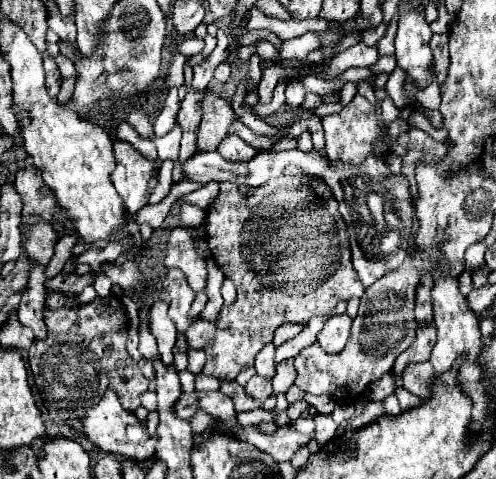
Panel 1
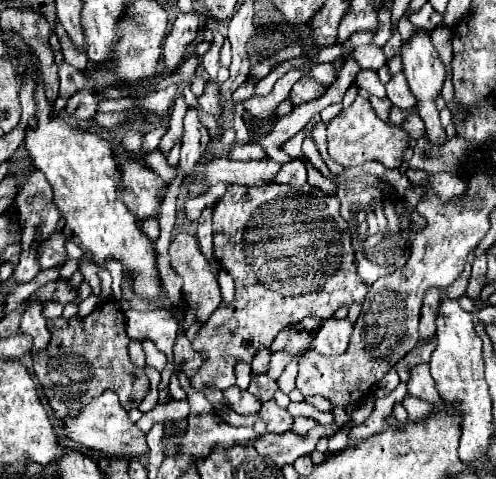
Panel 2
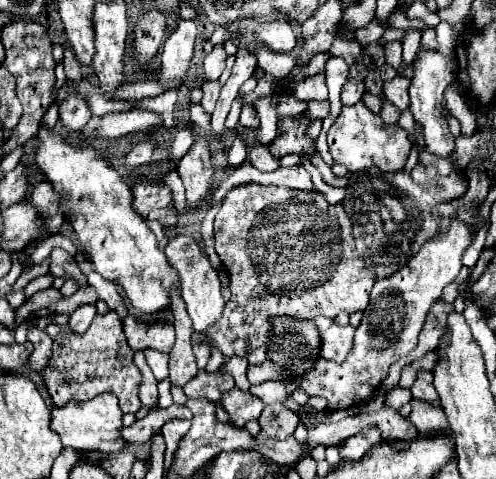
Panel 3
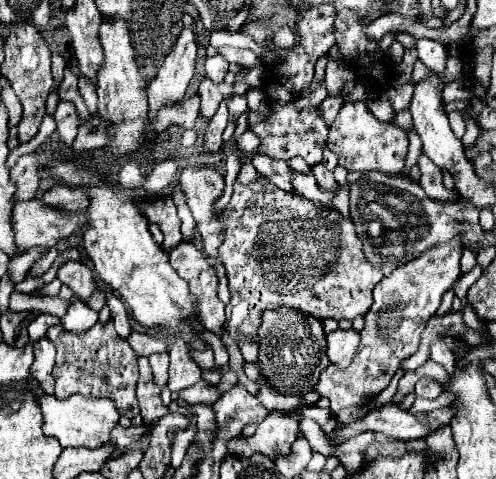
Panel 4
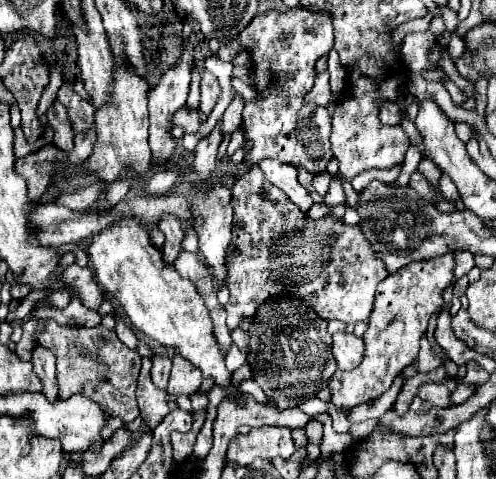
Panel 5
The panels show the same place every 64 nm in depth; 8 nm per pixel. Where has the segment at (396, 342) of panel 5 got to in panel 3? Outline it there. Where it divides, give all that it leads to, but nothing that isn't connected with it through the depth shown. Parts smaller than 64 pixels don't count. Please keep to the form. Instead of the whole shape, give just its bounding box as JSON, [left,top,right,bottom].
[300,224,474,410]

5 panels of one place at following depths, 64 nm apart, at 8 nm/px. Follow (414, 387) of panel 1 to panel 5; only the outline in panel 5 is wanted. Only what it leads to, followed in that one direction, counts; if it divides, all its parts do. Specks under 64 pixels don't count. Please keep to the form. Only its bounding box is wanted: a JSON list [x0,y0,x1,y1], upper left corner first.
[418,384,454,408]

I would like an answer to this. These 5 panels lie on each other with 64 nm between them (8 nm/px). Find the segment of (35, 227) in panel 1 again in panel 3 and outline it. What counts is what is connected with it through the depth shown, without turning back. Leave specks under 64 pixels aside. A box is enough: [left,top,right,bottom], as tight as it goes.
[50,248,88,288]

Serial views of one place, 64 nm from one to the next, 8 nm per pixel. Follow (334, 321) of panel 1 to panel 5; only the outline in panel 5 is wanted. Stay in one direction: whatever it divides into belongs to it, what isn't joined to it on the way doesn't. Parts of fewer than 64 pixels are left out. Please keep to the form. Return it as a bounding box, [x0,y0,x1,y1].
[332,332,364,370]

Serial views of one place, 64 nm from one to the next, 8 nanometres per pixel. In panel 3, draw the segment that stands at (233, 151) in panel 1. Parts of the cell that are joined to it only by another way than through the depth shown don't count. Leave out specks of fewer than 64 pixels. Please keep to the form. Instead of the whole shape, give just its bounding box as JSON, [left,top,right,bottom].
[248,144,280,172]

